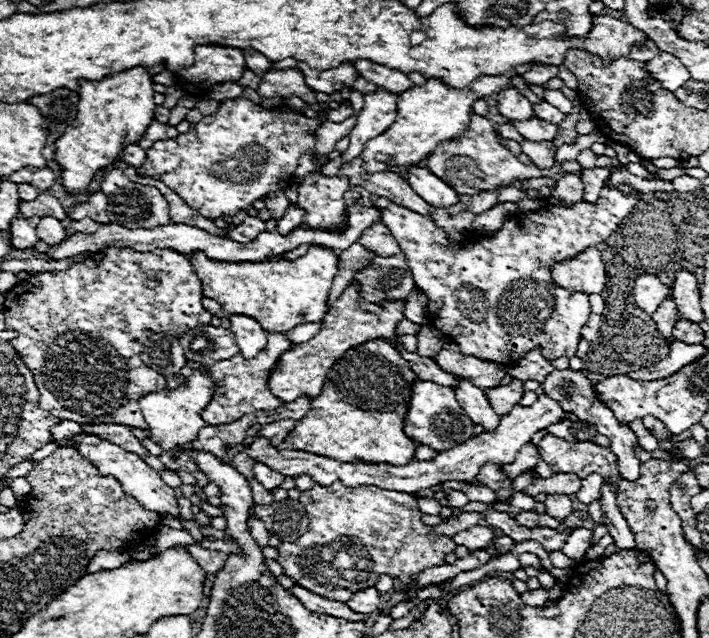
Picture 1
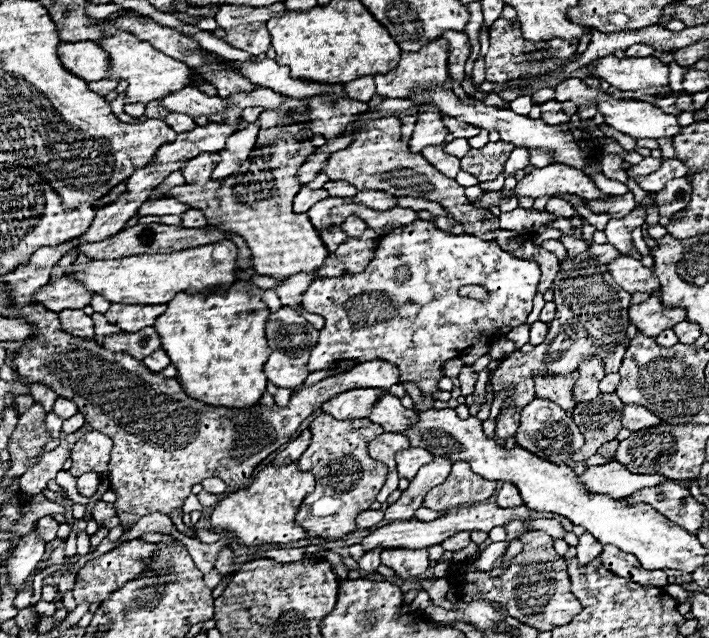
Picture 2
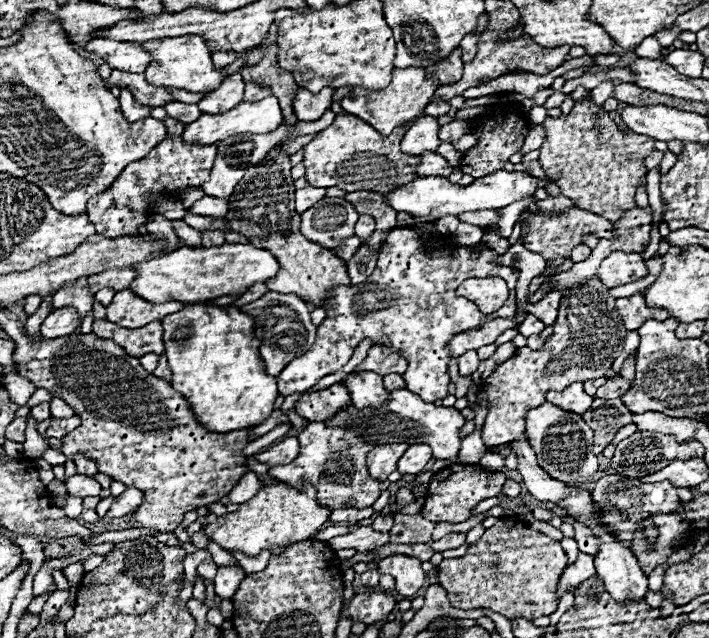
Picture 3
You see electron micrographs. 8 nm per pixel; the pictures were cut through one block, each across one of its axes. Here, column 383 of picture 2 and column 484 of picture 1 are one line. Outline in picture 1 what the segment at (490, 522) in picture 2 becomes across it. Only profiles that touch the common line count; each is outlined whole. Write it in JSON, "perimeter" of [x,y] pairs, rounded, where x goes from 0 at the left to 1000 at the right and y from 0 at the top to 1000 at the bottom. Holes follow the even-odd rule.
{"perimeter":[[[666,824],[666,828],[660,828],[654,834],[646,834],[646,837],[638,840],[640,853],[657,856],[663,865],[685,859],[694,843],[697,843],[697,834],[688,824]]]}

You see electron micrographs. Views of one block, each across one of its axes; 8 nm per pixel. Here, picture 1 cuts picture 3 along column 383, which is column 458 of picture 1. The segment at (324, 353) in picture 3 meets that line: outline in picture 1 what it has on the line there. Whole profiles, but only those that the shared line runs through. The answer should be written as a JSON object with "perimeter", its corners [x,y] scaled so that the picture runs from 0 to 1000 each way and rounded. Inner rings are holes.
{"perimeter":[[[855,282],[855,292],[849,295],[846,310],[843,310],[838,320],[818,317],[818,320],[810,320],[807,326],[776,323],[776,326],[764,326],[764,329],[756,329],[756,332],[731,335],[731,339],[725,339],[722,345],[717,345],[702,364],[697,364],[697,367],[691,367],[691,370],[683,370],[683,373],[674,373],[674,376],[657,376],[657,379],[646,382],[640,395],[635,395],[635,389],[629,386],[629,382],[632,382],[632,373],[629,373],[626,357],[615,354],[609,345],[604,345],[604,342],[598,342],[598,339],[592,339],[592,335],[575,329],[575,326],[567,326],[567,323],[561,323],[561,320],[550,320],[547,326],[539,329],[539,348],[547,354],[547,361],[553,364],[553,370],[556,370],[559,379],[564,382],[567,395],[573,398],[573,411],[575,411],[575,420],[578,420],[578,426],[581,426],[581,433],[584,433],[587,448],[590,448],[592,455],[598,455],[601,464],[606,467],[606,473],[604,473],[604,489],[606,489],[606,505],[609,505],[609,511],[612,511],[615,517],[621,517],[623,524],[629,524],[640,539],[646,539],[649,549],[652,549],[657,558],[671,558],[671,561],[677,561],[677,564],[702,567],[702,571],[722,571],[722,567],[739,561],[739,558],[742,558],[748,549],[753,549],[753,545],[759,545],[770,564],[781,564],[781,561],[793,561],[793,558],[804,561],[804,558],[812,555],[812,542],[815,542],[815,533],[818,533],[818,517],[821,517],[821,511],[827,508],[827,502],[829,502],[829,495],[832,495],[829,461],[824,461],[824,458],[804,458],[804,455],[795,455],[795,451],[790,451],[787,445],[781,445],[781,439],[776,436],[776,420],[781,417],[781,411],[787,411],[787,408],[793,408],[793,404],[807,404],[807,401],[818,398],[824,389],[838,389],[841,382],[852,379],[852,376],[866,364],[866,357],[877,348],[877,342],[883,342],[883,339],[891,332],[894,320],[897,320],[900,313],[903,313],[903,301],[900,301],[900,307],[883,310],[883,307],[874,304],[872,295],[858,295],[858,282]]]}

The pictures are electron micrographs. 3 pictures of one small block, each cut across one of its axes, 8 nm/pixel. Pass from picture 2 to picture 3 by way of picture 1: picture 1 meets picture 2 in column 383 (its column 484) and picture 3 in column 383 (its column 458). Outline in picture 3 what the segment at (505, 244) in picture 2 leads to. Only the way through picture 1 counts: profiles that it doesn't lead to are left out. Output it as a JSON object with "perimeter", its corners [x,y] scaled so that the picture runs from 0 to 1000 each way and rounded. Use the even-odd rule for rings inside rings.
{"perimeter":[[[496,179],[477,182],[457,207],[451,207],[437,226],[429,229],[429,260],[434,288],[449,295],[482,295],[488,301],[553,301],[575,282],[587,279],[584,263],[590,260],[590,245],[573,245],[564,235],[564,219],[573,210],[570,194],[556,201],[550,213],[542,213],[522,201],[513,188]]]}

